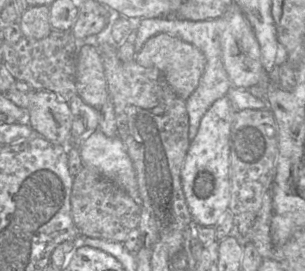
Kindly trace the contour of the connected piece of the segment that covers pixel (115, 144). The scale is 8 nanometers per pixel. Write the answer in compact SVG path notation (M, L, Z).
M99 129L79 142L83 165L93 167L140 204L135 170L121 139L107 137Z

